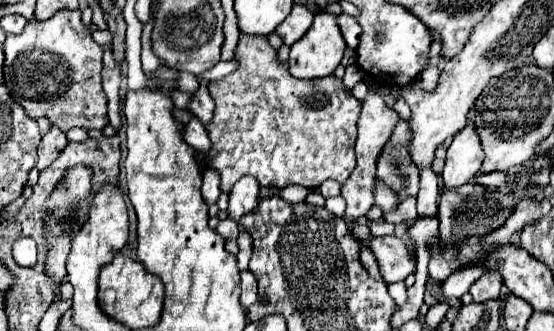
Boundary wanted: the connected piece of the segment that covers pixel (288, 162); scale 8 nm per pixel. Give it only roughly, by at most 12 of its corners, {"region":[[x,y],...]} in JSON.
{"region":[[239,33],[201,169],[229,193],[355,169],[361,103]]}

